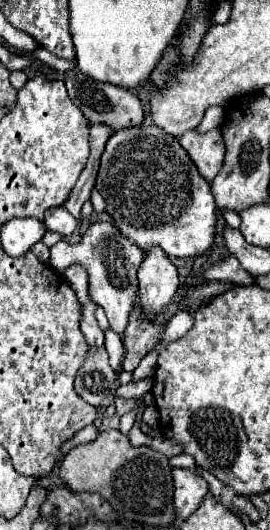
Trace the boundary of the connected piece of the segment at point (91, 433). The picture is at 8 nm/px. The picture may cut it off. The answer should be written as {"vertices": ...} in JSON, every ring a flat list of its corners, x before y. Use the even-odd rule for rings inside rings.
{"vertices":[[91,424,91,426,87,426,87,428,83,428,83,430,79,430,79,434,75,434,75,438,71,438,67,444,63,444,63,448,61,448,61,454,67,454,73,446,77,446,77,444,85,444,85,442,91,442,91,440,95,440,99,436,99,430]]}

